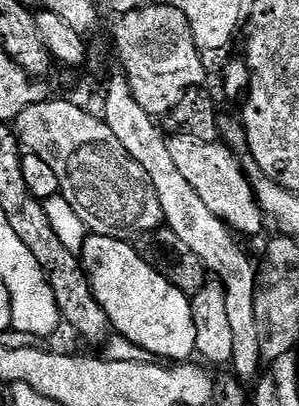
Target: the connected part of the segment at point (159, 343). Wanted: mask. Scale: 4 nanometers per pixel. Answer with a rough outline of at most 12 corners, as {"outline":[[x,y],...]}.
{"outline":[[91,234],[81,261],[116,335],[183,364],[191,298],[130,241]]}

